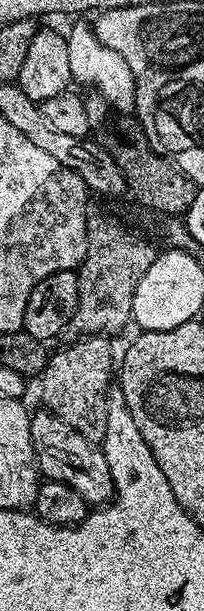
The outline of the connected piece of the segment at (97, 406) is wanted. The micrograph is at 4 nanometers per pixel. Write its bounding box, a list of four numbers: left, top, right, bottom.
[39,335,113,446]

